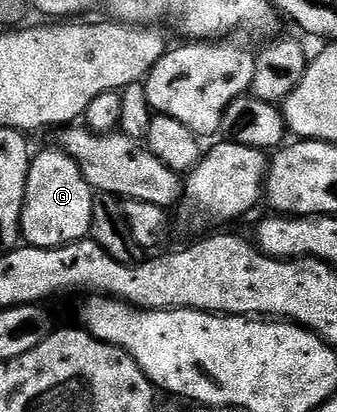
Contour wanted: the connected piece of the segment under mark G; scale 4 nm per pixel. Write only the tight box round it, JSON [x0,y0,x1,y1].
[21,148,95,248]

